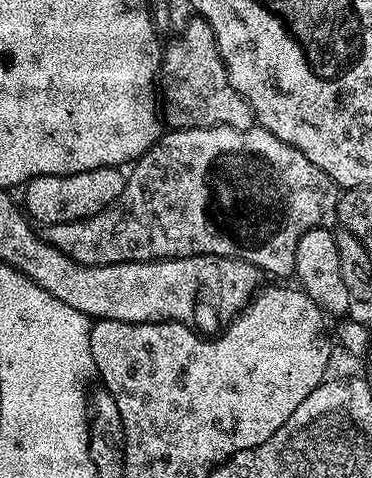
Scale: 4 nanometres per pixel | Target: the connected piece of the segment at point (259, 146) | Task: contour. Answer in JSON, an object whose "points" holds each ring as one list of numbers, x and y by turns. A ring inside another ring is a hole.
{"points":[[201,126,198,130,165,132,143,157,132,163,130,170,133,171,128,171,125,187,119,200,115,200,110,206,103,208,103,212,90,218,44,227,43,237,45,241,50,242,55,248,59,248,59,252,71,256,71,260,88,266,106,266,107,264,123,264,124,262,157,262,160,258,186,258,196,254,214,254,215,256,238,258,244,262,250,262,252,266,256,266,266,275,274,274,277,277,274,279,285,280,288,279,285,277,290,277,293,274,295,248,299,244,303,232,320,227,324,223,321,221,324,220,325,213,328,210,330,213,339,201,339,188,331,180,331,176,327,176,327,172,315,168,315,164,311,164,311,160,307,160,307,156,303,156,303,152,291,148,291,144,279,140,279,136,275,136,270,130,260,128,236,130,234,126]]}

